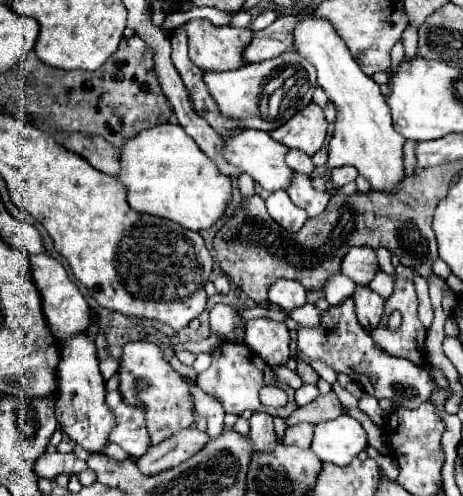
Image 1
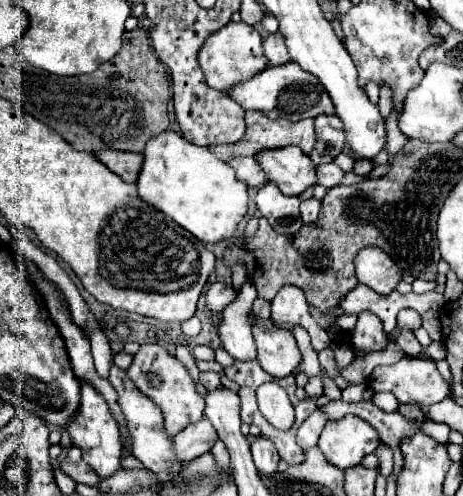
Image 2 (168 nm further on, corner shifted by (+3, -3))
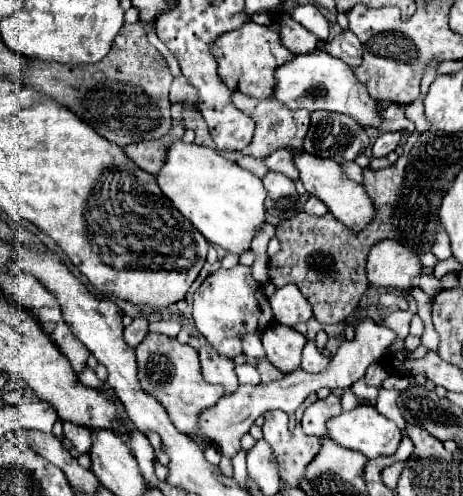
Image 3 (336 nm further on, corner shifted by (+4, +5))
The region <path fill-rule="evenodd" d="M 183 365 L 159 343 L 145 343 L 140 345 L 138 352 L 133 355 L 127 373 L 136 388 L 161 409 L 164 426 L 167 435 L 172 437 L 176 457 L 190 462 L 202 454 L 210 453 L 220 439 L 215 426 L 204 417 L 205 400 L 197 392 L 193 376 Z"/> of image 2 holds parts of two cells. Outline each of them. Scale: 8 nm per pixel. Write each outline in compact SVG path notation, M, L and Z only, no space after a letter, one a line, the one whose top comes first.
M145 343L140 345L138 352L133 355L133 361L127 370L136 388L161 409L167 435L171 437L204 417L205 400L197 392L193 376L183 365L159 343Z
M207 417L189 424L184 430L172 437L176 457L186 462L195 460L202 454L210 453L210 450L218 441L220 441L219 434Z

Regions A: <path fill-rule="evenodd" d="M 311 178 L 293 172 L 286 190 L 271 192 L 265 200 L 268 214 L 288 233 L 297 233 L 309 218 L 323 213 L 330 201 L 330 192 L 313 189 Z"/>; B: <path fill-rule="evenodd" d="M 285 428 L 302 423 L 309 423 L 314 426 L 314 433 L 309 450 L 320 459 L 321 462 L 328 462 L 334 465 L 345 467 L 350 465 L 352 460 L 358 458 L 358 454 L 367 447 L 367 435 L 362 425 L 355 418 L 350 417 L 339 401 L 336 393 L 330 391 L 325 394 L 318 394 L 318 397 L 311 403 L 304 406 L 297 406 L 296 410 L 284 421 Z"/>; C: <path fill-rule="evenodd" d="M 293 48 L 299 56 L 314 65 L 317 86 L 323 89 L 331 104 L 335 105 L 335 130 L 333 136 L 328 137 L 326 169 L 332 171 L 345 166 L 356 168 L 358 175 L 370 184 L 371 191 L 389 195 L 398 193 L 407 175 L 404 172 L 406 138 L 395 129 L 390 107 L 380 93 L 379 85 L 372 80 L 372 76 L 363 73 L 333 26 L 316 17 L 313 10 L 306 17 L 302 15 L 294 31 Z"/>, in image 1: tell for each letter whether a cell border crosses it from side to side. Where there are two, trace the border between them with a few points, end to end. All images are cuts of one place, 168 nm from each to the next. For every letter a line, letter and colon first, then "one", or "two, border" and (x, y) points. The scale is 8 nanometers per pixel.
A: two, border (286, 190), (285, 192), (289, 198), (305, 211), (308, 218)
B: two, border (344, 412), (335, 418), (321, 420), (314, 426)
C: one

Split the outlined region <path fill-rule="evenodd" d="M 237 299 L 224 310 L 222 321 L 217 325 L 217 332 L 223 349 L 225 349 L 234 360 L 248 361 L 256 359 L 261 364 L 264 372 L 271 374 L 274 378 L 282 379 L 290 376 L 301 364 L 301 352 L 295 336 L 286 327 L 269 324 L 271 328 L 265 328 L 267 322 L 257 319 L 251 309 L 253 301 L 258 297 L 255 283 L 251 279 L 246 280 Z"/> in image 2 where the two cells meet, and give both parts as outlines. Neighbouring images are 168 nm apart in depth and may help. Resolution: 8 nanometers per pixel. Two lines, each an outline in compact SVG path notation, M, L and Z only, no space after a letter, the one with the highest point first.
M251 279L246 281L239 296L224 310L222 321L217 325L223 349L234 360L239 361L256 359L256 342L252 333L252 324L257 318L251 307L258 297L258 292Z
M256 319L252 324L252 333L256 342L256 360L264 372L274 378L290 376L301 364L301 352L295 336L286 327L269 324Z

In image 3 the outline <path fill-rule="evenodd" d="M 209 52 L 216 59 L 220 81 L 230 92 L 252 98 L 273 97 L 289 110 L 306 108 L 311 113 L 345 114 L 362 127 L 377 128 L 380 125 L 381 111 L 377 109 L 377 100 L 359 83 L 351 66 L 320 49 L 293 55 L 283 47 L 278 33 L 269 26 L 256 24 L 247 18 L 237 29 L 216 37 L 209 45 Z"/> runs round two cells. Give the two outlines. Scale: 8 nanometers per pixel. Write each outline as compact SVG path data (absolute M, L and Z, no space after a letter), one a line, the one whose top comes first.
M248 18L237 29L216 37L209 45L209 52L216 59L220 81L230 92L239 92L252 98L272 97L275 69L294 58L294 55L283 47L276 31L271 30L269 26L256 24Z
M316 49L294 55L292 60L275 69L274 80L272 97L289 110L306 108L311 113L316 111L340 113L356 120L362 127L377 128L380 125L381 111L377 109L377 100L370 96L363 84L359 83L351 66L324 50Z

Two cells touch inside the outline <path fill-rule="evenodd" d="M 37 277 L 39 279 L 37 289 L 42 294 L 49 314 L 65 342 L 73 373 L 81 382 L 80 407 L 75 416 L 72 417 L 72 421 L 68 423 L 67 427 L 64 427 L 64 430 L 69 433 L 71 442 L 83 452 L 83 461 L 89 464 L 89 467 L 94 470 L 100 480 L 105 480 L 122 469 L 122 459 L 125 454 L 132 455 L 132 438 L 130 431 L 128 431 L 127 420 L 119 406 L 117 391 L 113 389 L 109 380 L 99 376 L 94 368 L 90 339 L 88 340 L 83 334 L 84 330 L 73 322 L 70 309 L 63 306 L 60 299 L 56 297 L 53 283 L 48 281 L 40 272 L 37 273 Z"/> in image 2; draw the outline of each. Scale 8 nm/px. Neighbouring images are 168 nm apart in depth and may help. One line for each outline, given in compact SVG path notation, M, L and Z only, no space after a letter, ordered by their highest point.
M40 272L37 273L37 277L39 279L37 289L42 294L49 314L51 315L53 322L56 324L56 328L58 328L59 333L61 333L61 336L65 342L65 347L68 352L69 360L71 361L75 377L79 378L79 381L82 383L90 384L93 388L95 388L95 390L97 390L97 392L99 392L99 394L101 394L101 396L103 396L103 400L105 400L107 407L109 407L109 412L111 412L112 419L114 419L119 425L122 441L124 443L125 454L131 456L132 438L130 436L130 431L128 431L127 420L123 415L123 411L121 411L118 403L117 391L113 389L113 385L111 385L108 379L105 379L97 374L94 368L94 361L90 348L90 339L88 340L83 334L84 330L82 330L82 328L79 326L76 326L76 324L73 322L70 309L68 309L67 306L63 306L63 303L61 303L60 299L56 297L55 286L53 283L48 281L48 279L44 277L44 274Z
M80 383L80 407L64 430L69 433L71 442L81 449L83 461L89 464L100 480L105 480L122 469L125 449L119 425L112 419L103 396L90 384Z

